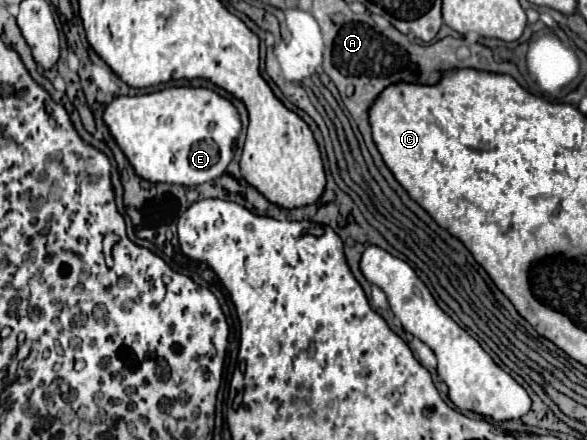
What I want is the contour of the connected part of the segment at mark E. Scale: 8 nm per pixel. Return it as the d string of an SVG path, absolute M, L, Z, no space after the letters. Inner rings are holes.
M164 88L140 96L118 96L104 110L104 124L114 136L116 144L132 164L134 172L148 182L166 182L186 188L220 178L230 160L234 158L234 144L240 134L238 110L226 98L218 96L208 88Z

